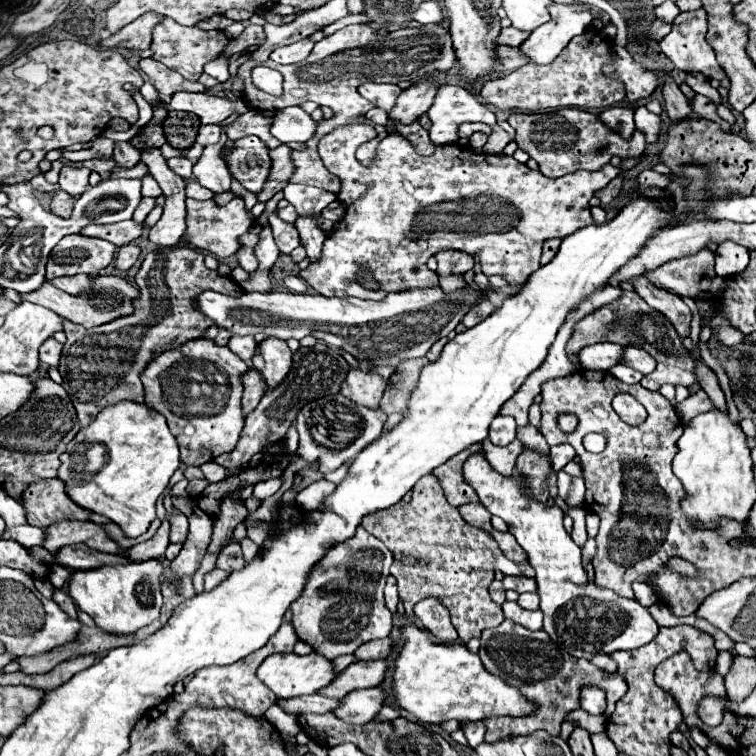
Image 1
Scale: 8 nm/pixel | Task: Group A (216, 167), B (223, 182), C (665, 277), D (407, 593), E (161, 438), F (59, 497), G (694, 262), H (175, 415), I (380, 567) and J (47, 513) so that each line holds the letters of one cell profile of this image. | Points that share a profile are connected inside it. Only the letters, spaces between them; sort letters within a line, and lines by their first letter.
A B
C G
D
E
F J
H
I

